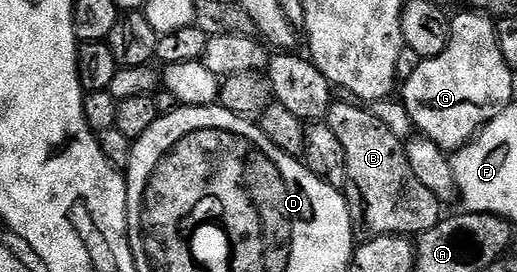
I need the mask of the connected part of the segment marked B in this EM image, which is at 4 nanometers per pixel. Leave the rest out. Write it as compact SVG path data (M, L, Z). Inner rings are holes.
M332 103L325 123L337 134L341 146L345 146L345 195L352 225L359 230L364 228L371 236L407 236L437 226L441 201L426 186L421 186L417 174L413 174L404 141L385 122L373 118L370 107L350 103Z

